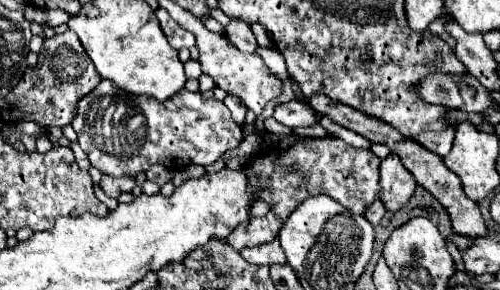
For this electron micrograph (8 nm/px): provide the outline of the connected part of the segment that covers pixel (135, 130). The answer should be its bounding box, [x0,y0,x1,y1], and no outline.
[71,81,243,177]

